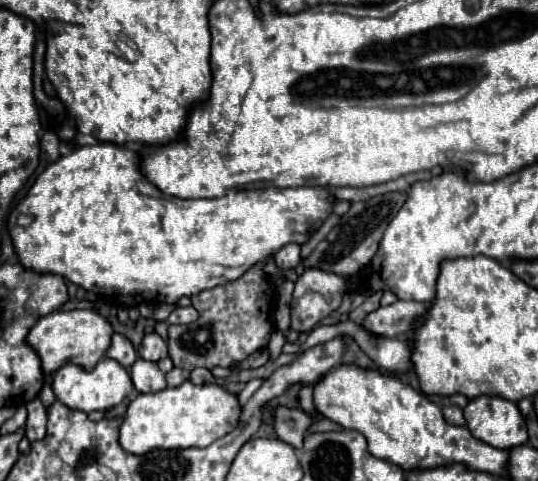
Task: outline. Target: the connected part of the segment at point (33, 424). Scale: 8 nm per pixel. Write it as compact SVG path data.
M40 397L32 399L28 405L28 419L26 419L26 437L30 441L42 439L46 435L46 407L42 405Z

